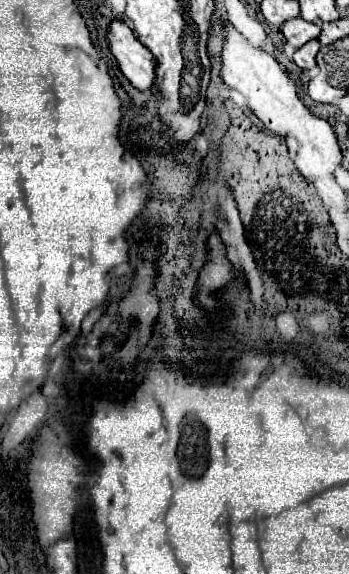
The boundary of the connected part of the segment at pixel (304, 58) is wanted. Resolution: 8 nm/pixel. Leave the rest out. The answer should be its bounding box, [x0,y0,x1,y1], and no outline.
[294,40,320,70]

